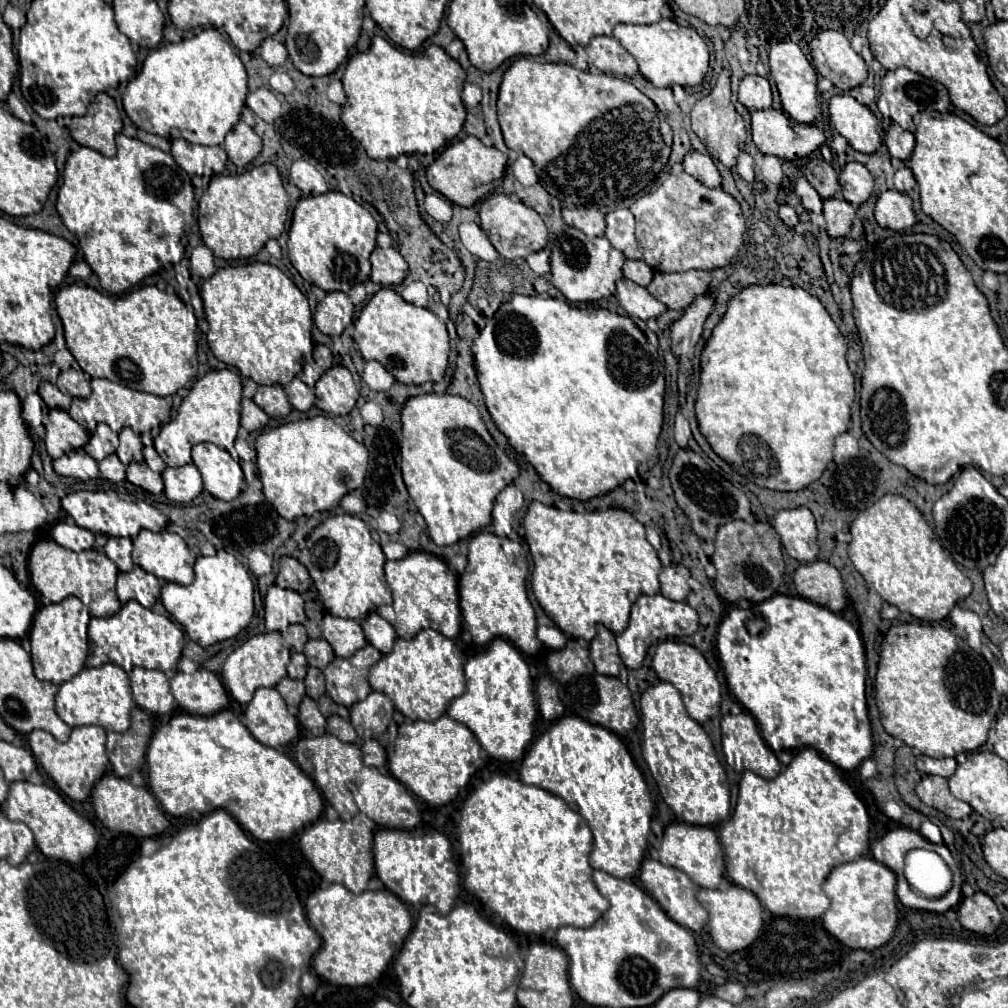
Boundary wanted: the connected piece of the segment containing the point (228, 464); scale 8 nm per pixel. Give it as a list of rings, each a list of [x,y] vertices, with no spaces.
[[[203,442],[193,448],[193,464],[203,476],[203,488],[219,500],[235,500],[241,492],[243,470],[231,454],[215,444]]]

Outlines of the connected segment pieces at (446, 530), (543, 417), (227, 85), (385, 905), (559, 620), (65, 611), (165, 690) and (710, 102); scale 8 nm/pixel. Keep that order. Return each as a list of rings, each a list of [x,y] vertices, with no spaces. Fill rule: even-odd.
[[[415,396],[401,410],[401,474],[437,546],[451,546],[491,524],[495,496],[519,476],[519,466],[495,444],[479,410],[461,396]]]
[[[515,294],[509,302],[501,304],[501,308],[491,318],[491,326],[485,326],[479,334],[479,338],[473,344],[473,356],[475,356],[475,370],[479,378],[479,386],[487,404],[487,410],[499,428],[501,434],[509,440],[509,444],[525,456],[529,464],[537,470],[541,480],[545,480],[557,494],[573,500],[587,502],[591,498],[603,496],[611,490],[615,490],[625,480],[641,478],[647,470],[653,468],[657,462],[657,440],[661,434],[663,424],[663,394],[665,394],[665,374],[663,374],[663,362],[659,360],[657,348],[647,340],[647,336],[635,326],[635,322],[627,316],[613,314],[605,308],[577,308],[567,302],[555,300],[555,298],[543,298],[543,296],[521,296]]]
[[[207,28],[189,40],[181,40],[179,44],[163,44],[157,50],[153,50],[143,62],[141,72],[129,82],[123,94],[123,108],[131,118],[131,122],[145,132],[157,134],[171,142],[177,138],[185,138],[189,142],[203,146],[221,146],[225,134],[241,118],[245,96],[247,96],[247,72],[243,62],[215,28]]]
[[[341,884],[315,890],[305,902],[305,914],[311,928],[323,938],[323,946],[313,958],[315,972],[331,984],[353,988],[367,986],[383,974],[413,926],[405,904],[395,894],[387,890],[353,894]]]
[[[531,502],[525,518],[525,540],[533,558],[531,588],[545,610],[545,614],[571,638],[583,638],[591,642],[595,638],[595,626],[603,624],[611,632],[619,634],[627,628],[633,602],[643,594],[659,594],[661,562],[655,548],[649,544],[645,526],[623,508],[609,508],[605,512],[563,512],[541,502]]]
[[[69,596],[57,604],[43,606],[35,614],[29,640],[31,640],[33,668],[39,680],[47,680],[59,686],[85,668],[85,658],[89,654],[89,640],[87,640],[89,620],[91,620],[89,608],[85,608],[81,600],[75,596]]]
[[[133,668],[129,672],[129,680],[133,688],[133,698],[141,708],[153,714],[167,714],[175,708],[169,680],[161,670]]]
[[[723,68],[723,72],[717,78],[717,84],[709,92],[709,96],[701,98],[691,112],[691,126],[693,132],[699,136],[699,140],[707,146],[711,158],[719,160],[723,166],[733,168],[735,166],[735,156],[743,150],[743,142],[747,136],[743,118],[735,112],[735,106],[731,102],[731,70]]]

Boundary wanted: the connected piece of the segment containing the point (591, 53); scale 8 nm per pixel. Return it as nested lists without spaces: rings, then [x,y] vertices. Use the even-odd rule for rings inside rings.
[[[595,36],[587,50],[589,64],[593,64],[601,72],[609,72],[613,76],[637,76],[639,66],[635,58],[611,36]]]

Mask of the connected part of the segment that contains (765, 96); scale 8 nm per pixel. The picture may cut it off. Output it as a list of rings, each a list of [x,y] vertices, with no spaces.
[[[759,74],[745,76],[739,84],[739,102],[749,110],[771,108],[771,84]]]

